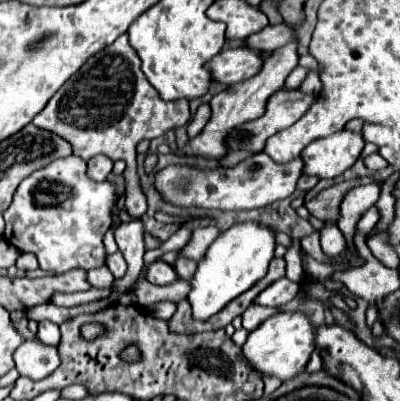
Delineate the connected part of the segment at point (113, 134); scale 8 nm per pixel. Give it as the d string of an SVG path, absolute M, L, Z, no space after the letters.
M120 35L110 47L90 57L32 119L36 127L66 137L66 141L74 147L74 155L84 161L98 153L108 155L114 161L124 159L128 163L124 207L130 217L142 217L146 213L146 197L136 175L136 145L142 139L160 137L186 121L190 121L188 103L184 99L174 103L162 103L162 99L158 99L158 93L150 87L146 75L142 75L138 53L130 45L128 35Z

